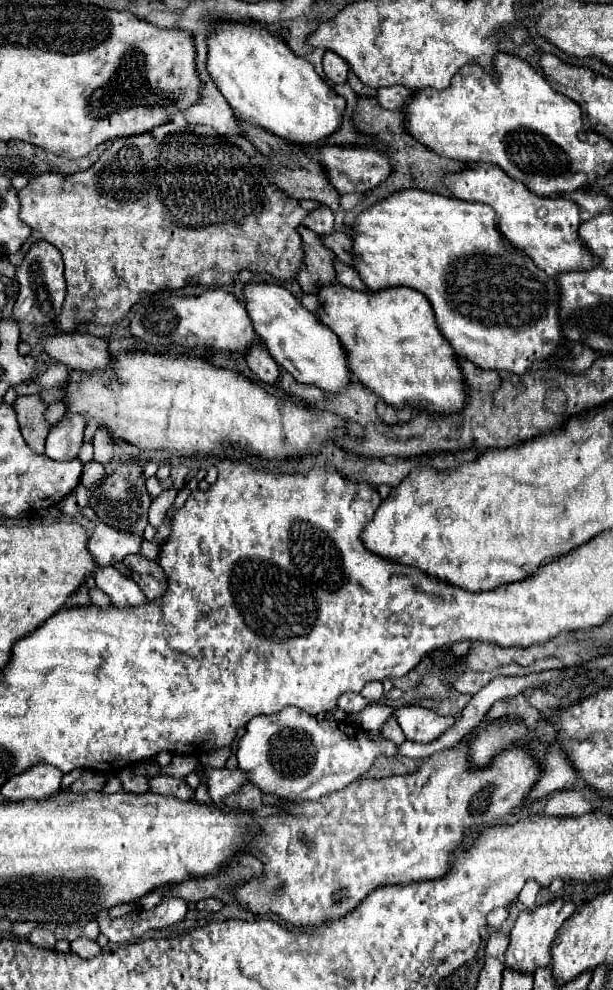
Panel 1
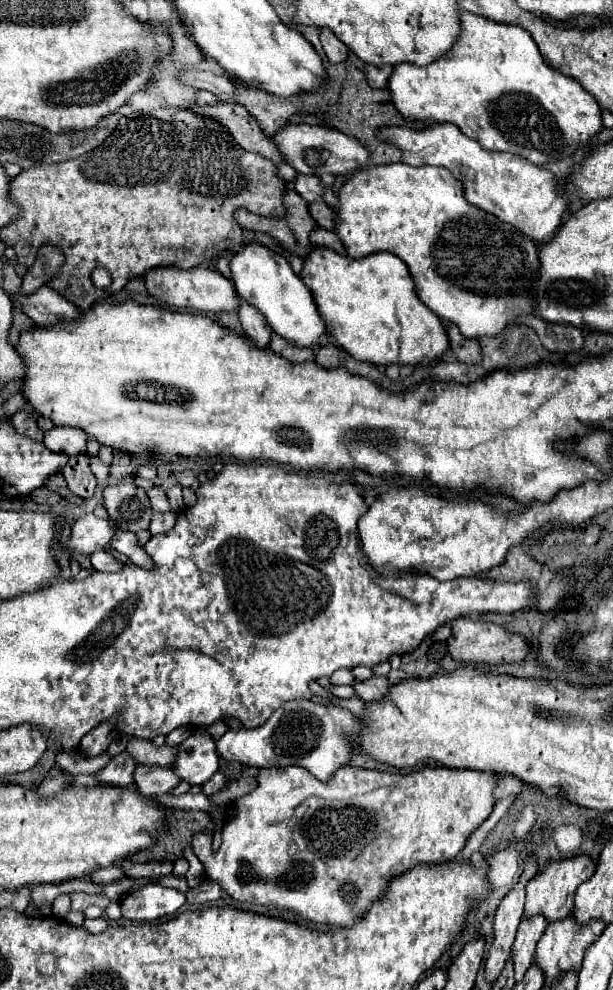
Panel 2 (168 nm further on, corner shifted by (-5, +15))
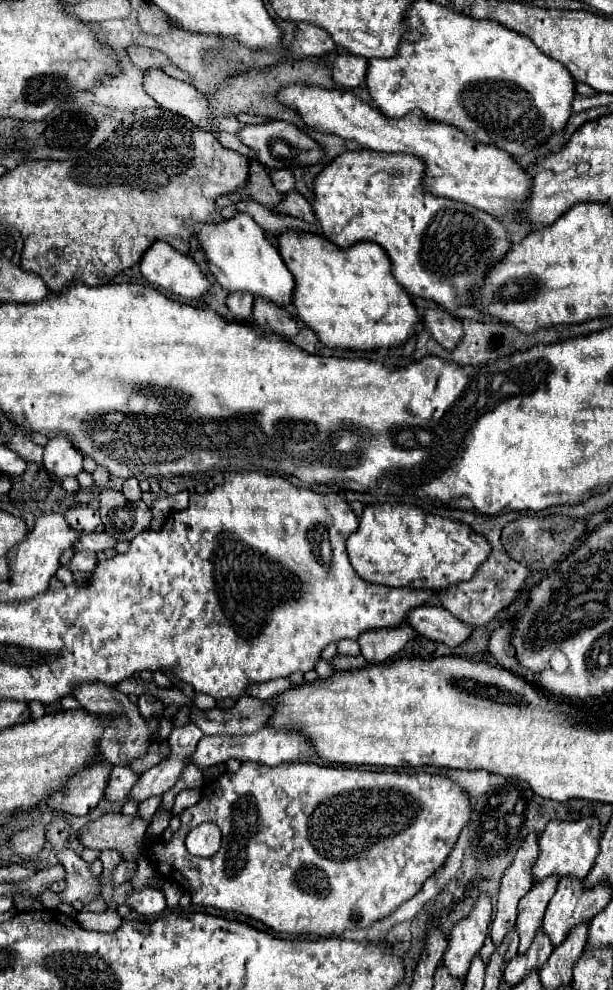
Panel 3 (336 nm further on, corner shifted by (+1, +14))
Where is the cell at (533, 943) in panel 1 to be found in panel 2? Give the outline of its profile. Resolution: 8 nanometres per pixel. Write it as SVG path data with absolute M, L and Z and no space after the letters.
M574 856L570 860L550 862L548 868L544 872L540 872L538 876L534 876L526 886L526 910L524 910L524 916L526 918L544 916L548 924L566 918L572 912L576 888L594 874L594 868L596 866L588 856Z

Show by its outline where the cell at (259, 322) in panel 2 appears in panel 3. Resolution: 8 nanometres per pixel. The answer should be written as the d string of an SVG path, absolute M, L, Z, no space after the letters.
M228 293L228 297L226 297L228 309L240 321L248 319L252 315L252 303L254 303L254 297L250 293Z

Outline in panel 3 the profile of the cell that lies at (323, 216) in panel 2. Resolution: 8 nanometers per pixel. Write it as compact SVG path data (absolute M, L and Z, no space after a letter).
M288 191L284 193L284 205L280 205L280 213L288 213L292 217L298 217L306 223L316 223L312 205L296 191Z

